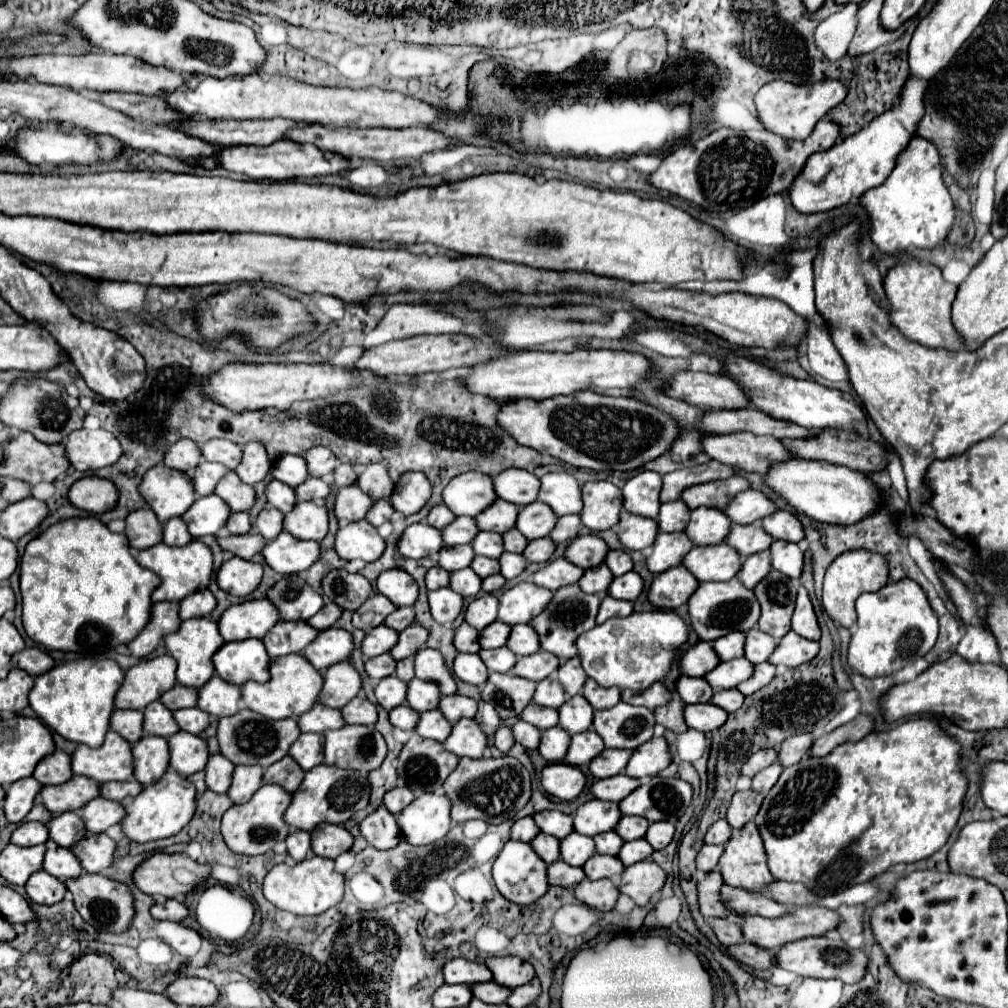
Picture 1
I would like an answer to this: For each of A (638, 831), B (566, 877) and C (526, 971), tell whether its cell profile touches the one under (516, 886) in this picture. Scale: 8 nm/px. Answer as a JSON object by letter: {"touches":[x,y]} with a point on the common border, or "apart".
{"A":"apart","B":{"touches":[547,876]},"C":"apart"}

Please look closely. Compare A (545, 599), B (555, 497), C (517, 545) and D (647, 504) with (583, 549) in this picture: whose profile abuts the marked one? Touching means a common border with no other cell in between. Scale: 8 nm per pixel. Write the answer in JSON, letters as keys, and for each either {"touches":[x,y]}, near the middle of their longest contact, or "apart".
{"A":"apart","B":"apart","C":"apart","D":"apart"}

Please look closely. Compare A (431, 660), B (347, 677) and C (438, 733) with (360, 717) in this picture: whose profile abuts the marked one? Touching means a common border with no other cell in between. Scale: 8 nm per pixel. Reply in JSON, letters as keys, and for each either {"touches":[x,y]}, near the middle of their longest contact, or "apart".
{"A":"apart","B":{"touches":[350,700]},"C":"apart"}

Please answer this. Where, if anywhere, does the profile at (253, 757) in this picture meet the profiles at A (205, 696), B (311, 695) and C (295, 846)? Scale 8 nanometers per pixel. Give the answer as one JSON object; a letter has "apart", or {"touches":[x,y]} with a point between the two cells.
{"A":{"touches":[230,715]},"B":{"touches":[267,717]},"C":"apart"}

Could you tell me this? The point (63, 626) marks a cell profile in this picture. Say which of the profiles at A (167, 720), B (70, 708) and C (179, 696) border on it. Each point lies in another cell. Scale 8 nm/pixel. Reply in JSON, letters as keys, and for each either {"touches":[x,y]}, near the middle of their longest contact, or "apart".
{"A":"apart","B":{"touches":[92,656]},"C":"apart"}

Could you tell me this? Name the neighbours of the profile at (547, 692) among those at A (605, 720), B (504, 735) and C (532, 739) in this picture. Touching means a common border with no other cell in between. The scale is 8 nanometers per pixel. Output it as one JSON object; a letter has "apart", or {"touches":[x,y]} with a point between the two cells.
{"A":"apart","B":"apart","C":"apart"}

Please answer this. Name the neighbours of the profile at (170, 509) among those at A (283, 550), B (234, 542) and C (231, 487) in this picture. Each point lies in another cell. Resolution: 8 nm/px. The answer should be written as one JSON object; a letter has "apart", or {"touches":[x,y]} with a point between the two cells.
{"A":"apart","B":"apart","C":"apart"}

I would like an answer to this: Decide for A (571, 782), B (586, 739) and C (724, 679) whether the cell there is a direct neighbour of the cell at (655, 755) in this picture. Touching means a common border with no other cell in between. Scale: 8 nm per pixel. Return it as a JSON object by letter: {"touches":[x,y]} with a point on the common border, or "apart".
{"A":"apart","B":"apart","C":"apart"}

